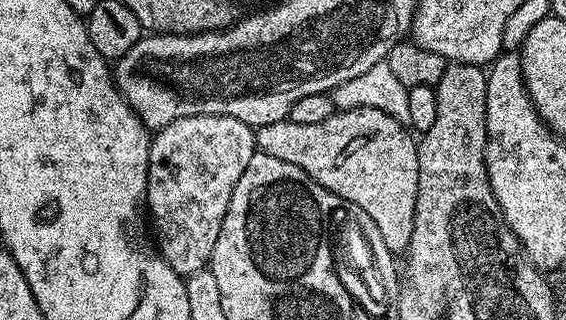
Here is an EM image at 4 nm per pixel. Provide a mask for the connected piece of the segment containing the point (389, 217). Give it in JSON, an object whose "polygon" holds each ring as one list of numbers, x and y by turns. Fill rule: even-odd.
{"polygon":[[371,107,338,109,324,121,316,121,316,125,296,125,287,117,257,128,254,146,263,155,304,169,312,181,344,197,344,201,360,205,376,221,376,229,380,229,380,237,384,237,384,245,390,251,401,253,409,248,416,217,420,161,415,136,399,119]]}

